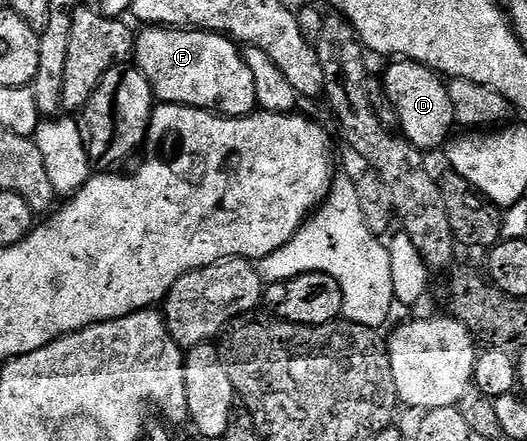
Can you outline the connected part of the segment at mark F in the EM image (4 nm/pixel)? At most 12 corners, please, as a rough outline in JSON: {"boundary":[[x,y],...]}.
{"boundary":[[150,26],[134,62],[161,103],[257,109],[233,39]]}

